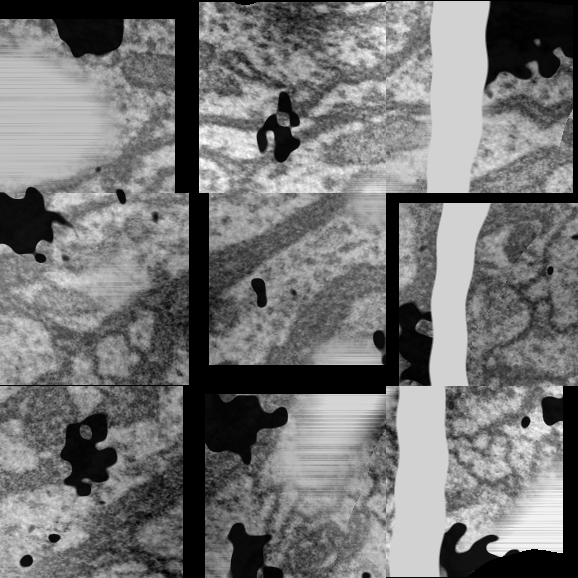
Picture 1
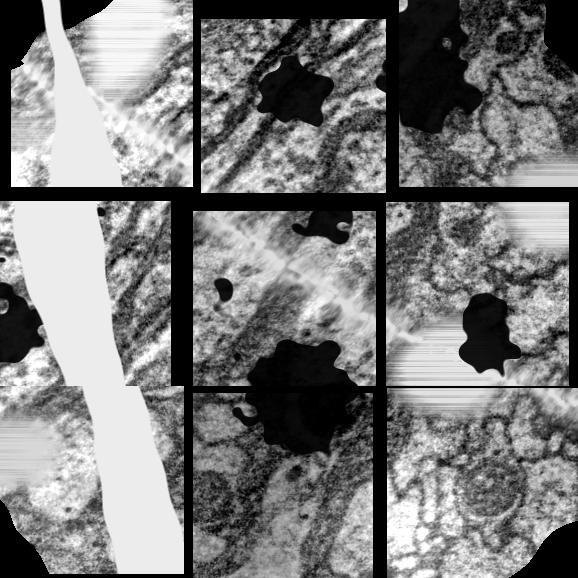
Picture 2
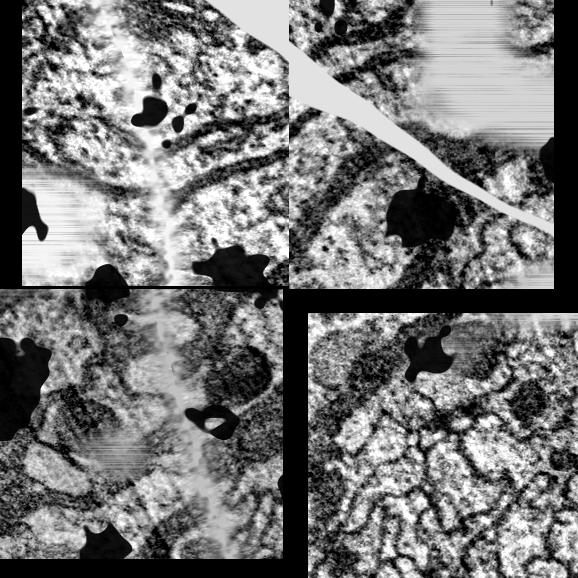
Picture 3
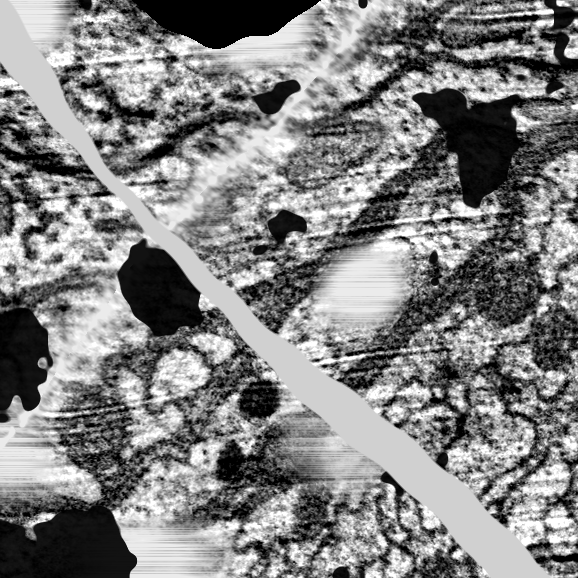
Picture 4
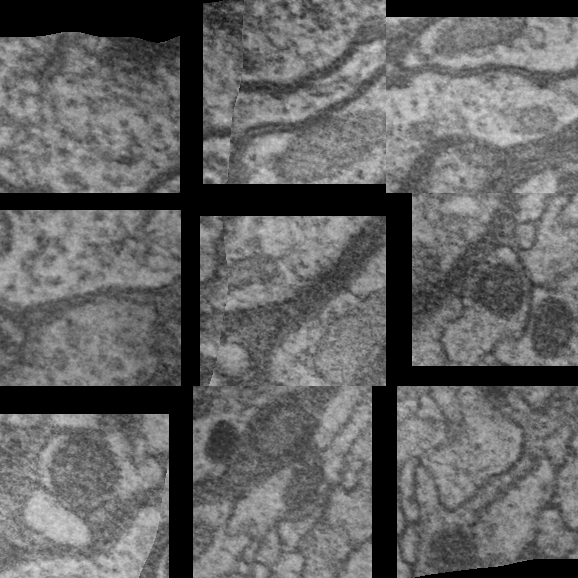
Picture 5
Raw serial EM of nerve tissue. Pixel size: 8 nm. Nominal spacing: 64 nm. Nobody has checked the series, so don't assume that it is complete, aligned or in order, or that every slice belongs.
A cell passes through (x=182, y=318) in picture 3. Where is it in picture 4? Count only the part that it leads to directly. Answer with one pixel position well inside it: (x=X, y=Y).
(x=220, y=349)

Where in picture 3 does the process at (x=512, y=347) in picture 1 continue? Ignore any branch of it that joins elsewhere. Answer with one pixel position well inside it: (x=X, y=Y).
(x=546, y=372)

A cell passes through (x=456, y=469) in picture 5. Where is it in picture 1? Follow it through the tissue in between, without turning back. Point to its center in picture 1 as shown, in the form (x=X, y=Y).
(x=489, y=466)

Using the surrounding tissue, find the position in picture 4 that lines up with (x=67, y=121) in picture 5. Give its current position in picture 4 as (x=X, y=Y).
(x=88, y=73)

